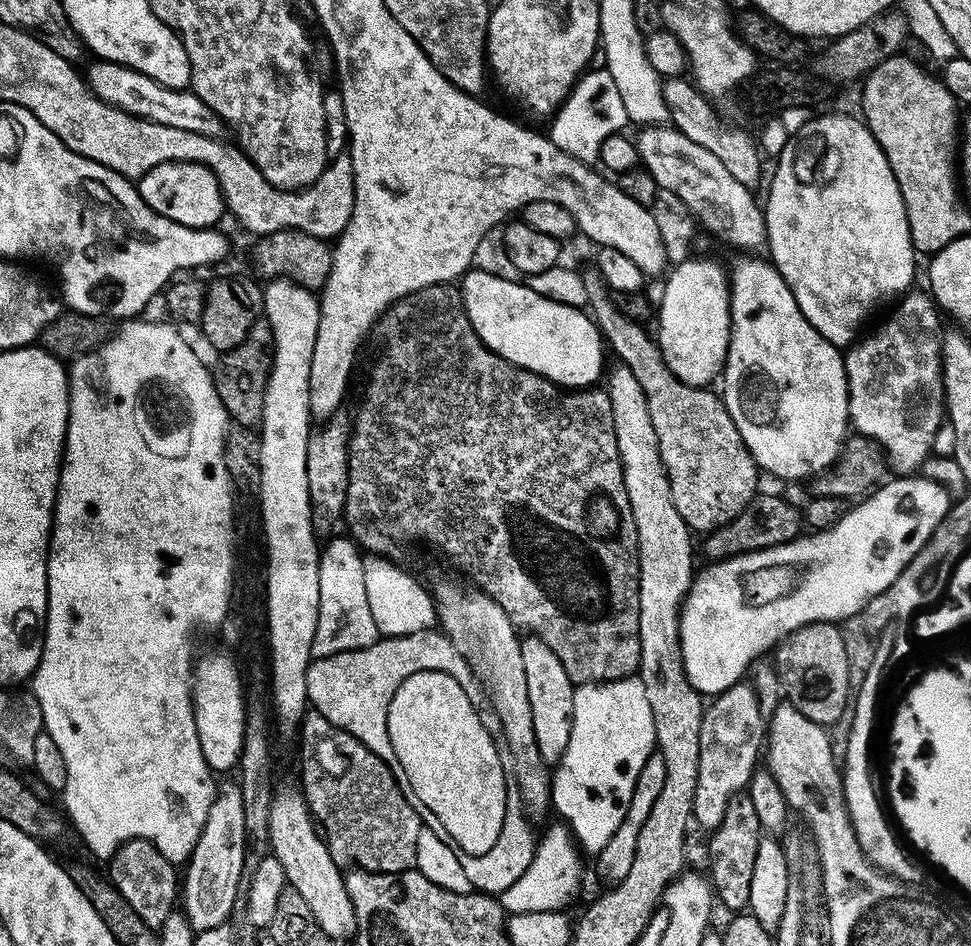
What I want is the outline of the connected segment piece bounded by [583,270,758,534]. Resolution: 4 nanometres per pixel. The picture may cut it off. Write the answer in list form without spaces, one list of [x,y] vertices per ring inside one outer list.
[[[595,270],[585,271],[583,280],[586,288],[587,307],[590,315],[600,329],[601,337],[606,341],[607,347],[616,351],[617,361],[628,365],[633,371],[634,377],[642,386],[646,396],[646,405],[650,414],[651,425],[657,439],[658,450],[661,454],[662,466],[665,468],[665,476],[669,482],[669,494],[672,496],[674,506],[678,514],[688,523],[693,533],[707,534],[715,528],[721,528],[730,523],[751,500],[758,495],[757,475],[758,469],[750,450],[746,450],[746,442],[742,442],[742,434],[738,434],[738,426],[734,426],[734,418],[726,410],[723,399],[716,396],[707,387],[695,388],[678,378],[664,364],[660,353],[659,343],[647,332],[643,323],[636,323],[618,310],[610,291],[599,272]]]

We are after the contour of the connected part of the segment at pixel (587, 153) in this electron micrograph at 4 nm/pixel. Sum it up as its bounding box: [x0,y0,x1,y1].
[548,69,629,165]

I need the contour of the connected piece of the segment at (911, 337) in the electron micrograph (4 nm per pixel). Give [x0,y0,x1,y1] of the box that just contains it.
[843,291,946,474]

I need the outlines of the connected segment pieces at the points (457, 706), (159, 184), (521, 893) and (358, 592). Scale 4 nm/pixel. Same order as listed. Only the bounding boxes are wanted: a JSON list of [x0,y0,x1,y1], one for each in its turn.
[[388,672,508,857],[138,162,225,228],[498,821,582,915],[313,542,382,657]]

